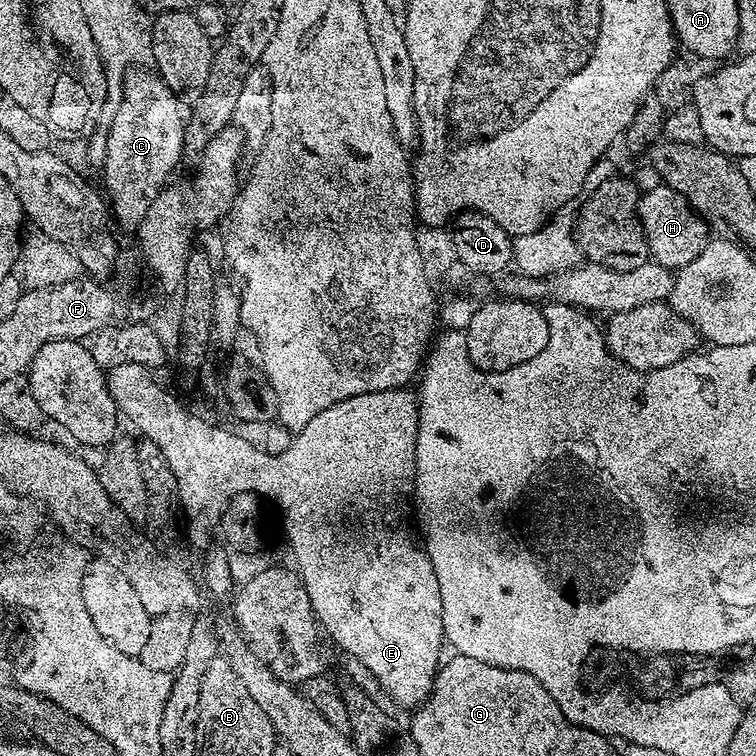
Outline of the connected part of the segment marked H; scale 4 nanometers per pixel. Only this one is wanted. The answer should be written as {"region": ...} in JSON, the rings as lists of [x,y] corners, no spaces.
{"region":[[[664,183],[660,184],[657,189],[641,195],[640,200],[636,204],[636,215],[640,218],[640,225],[648,243],[649,257],[655,263],[661,264],[663,268],[669,270],[679,270],[682,266],[688,264],[710,239],[710,233],[708,233],[707,228],[709,225],[706,220],[695,211],[682,194],[675,192],[672,188],[668,188]]]}

